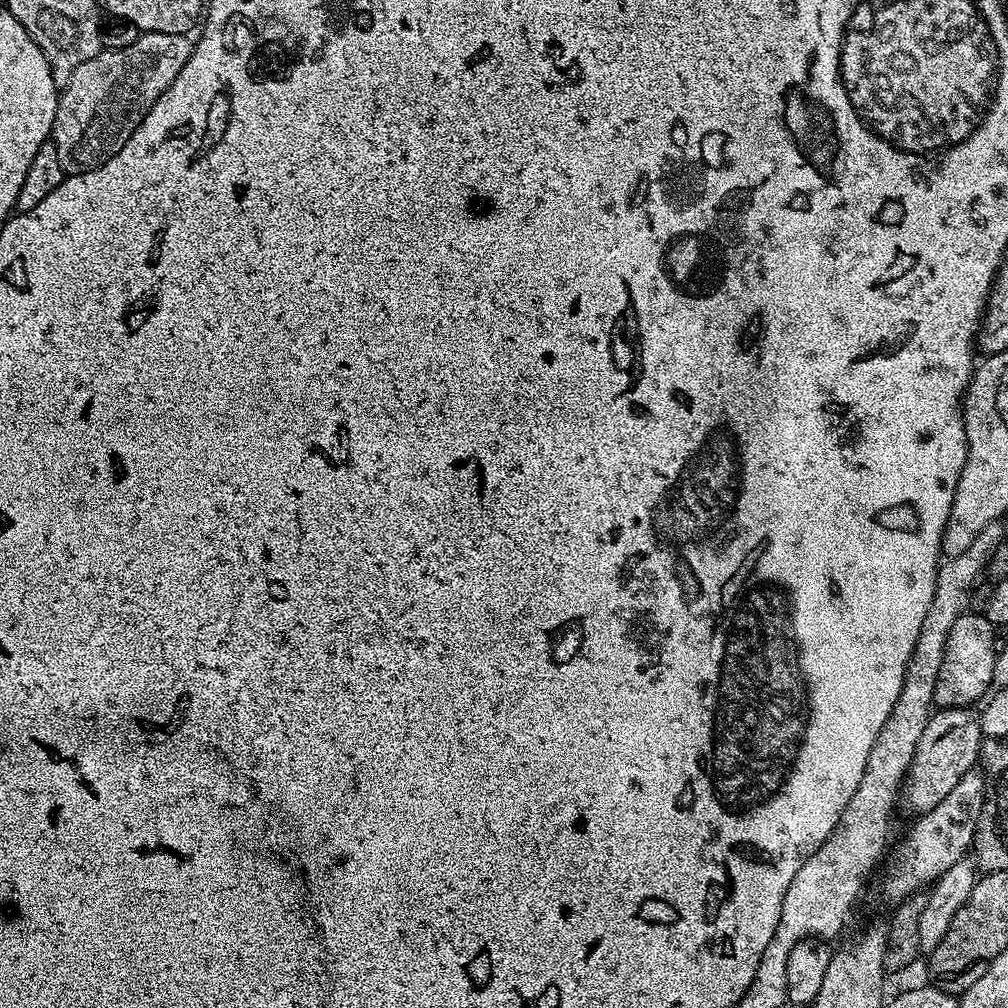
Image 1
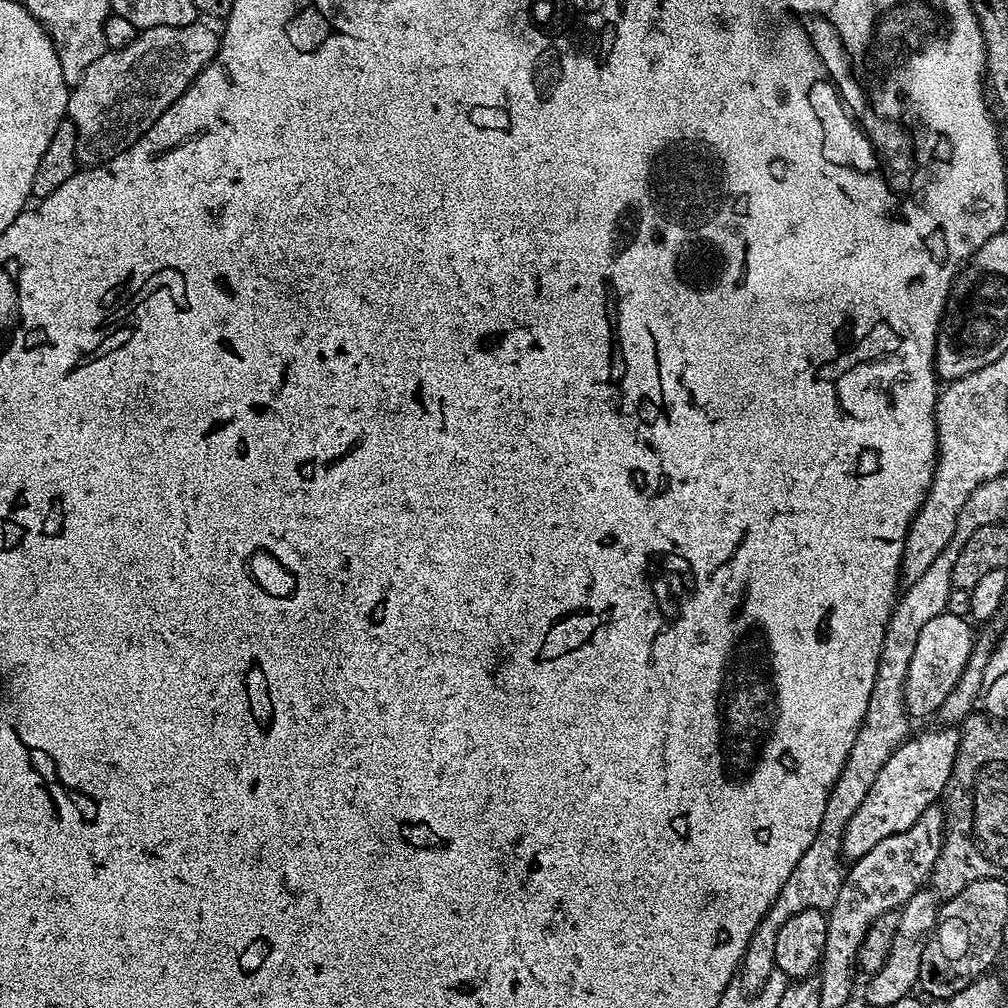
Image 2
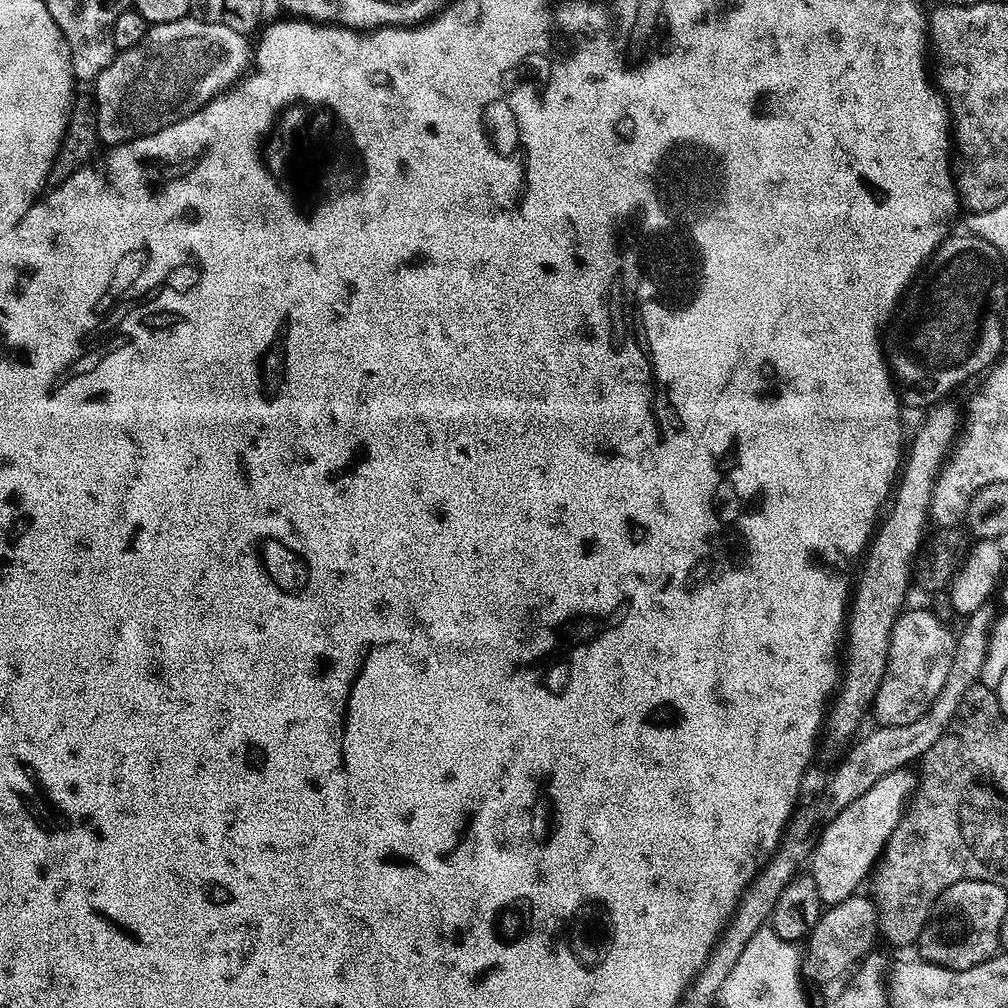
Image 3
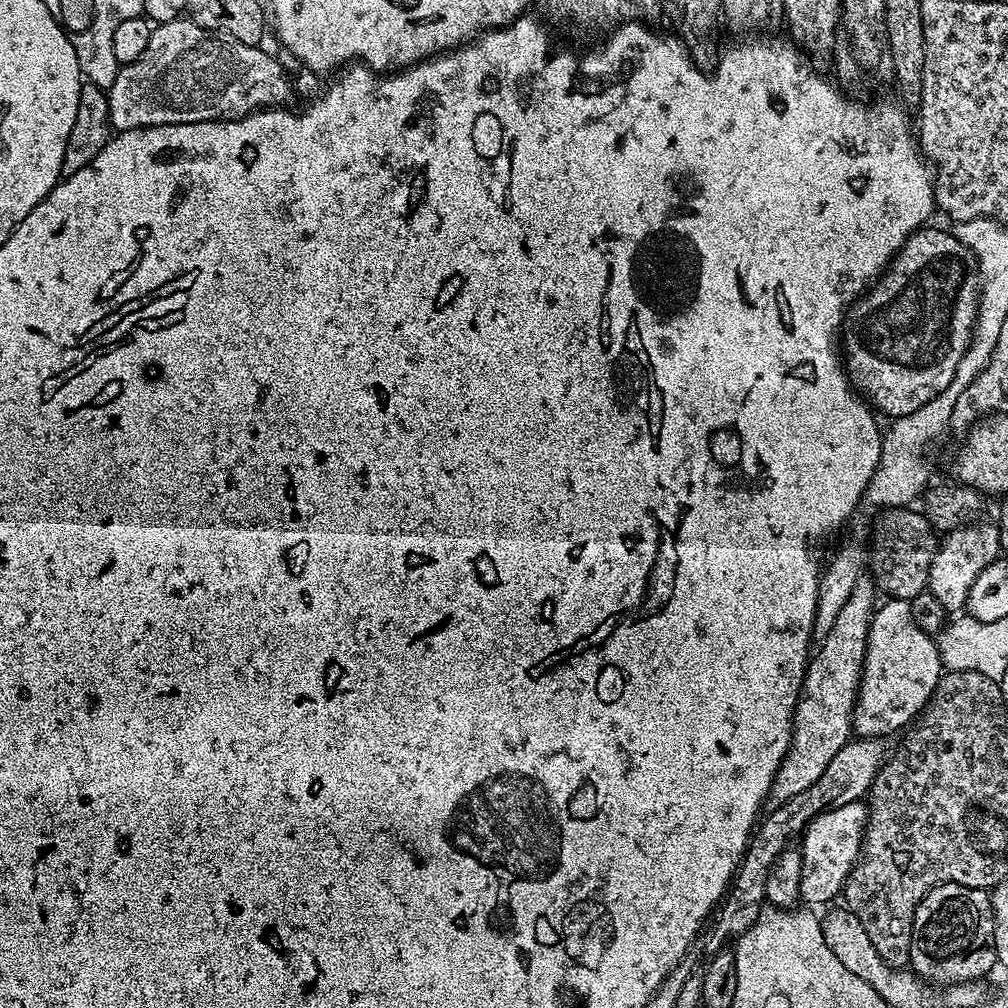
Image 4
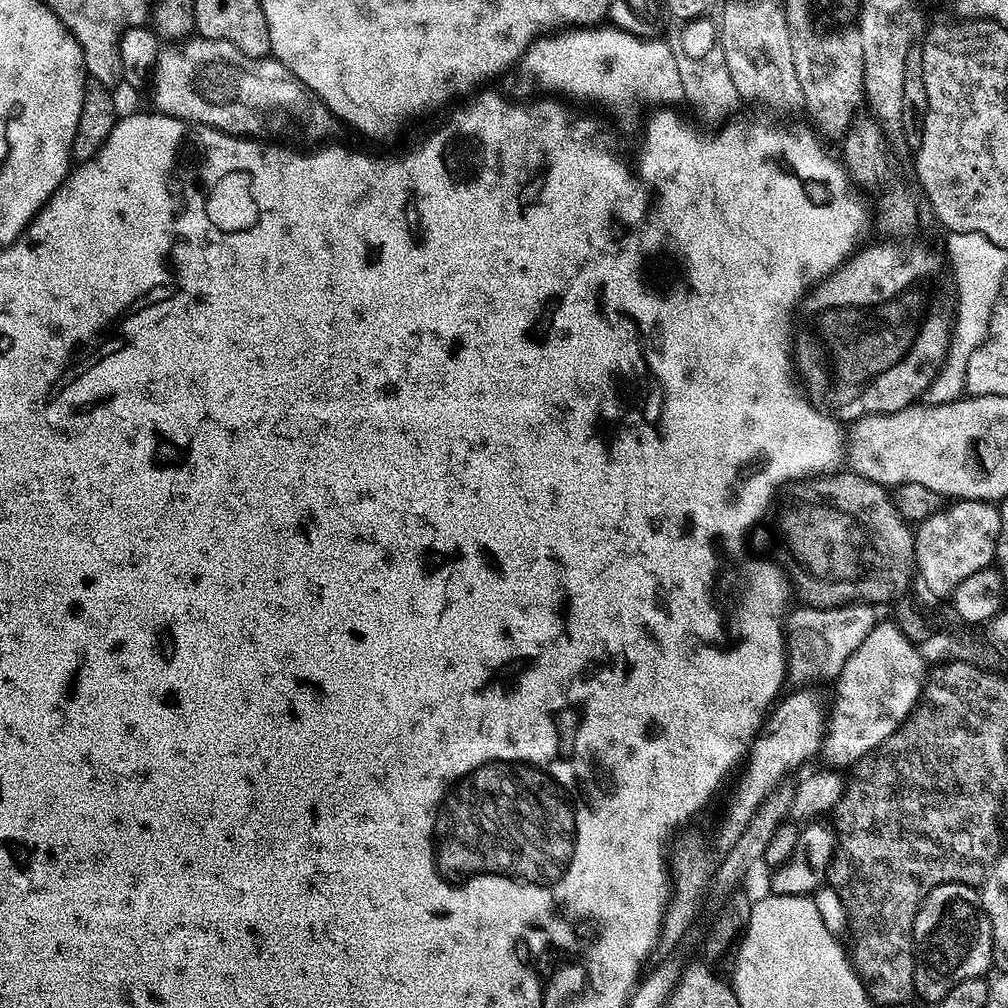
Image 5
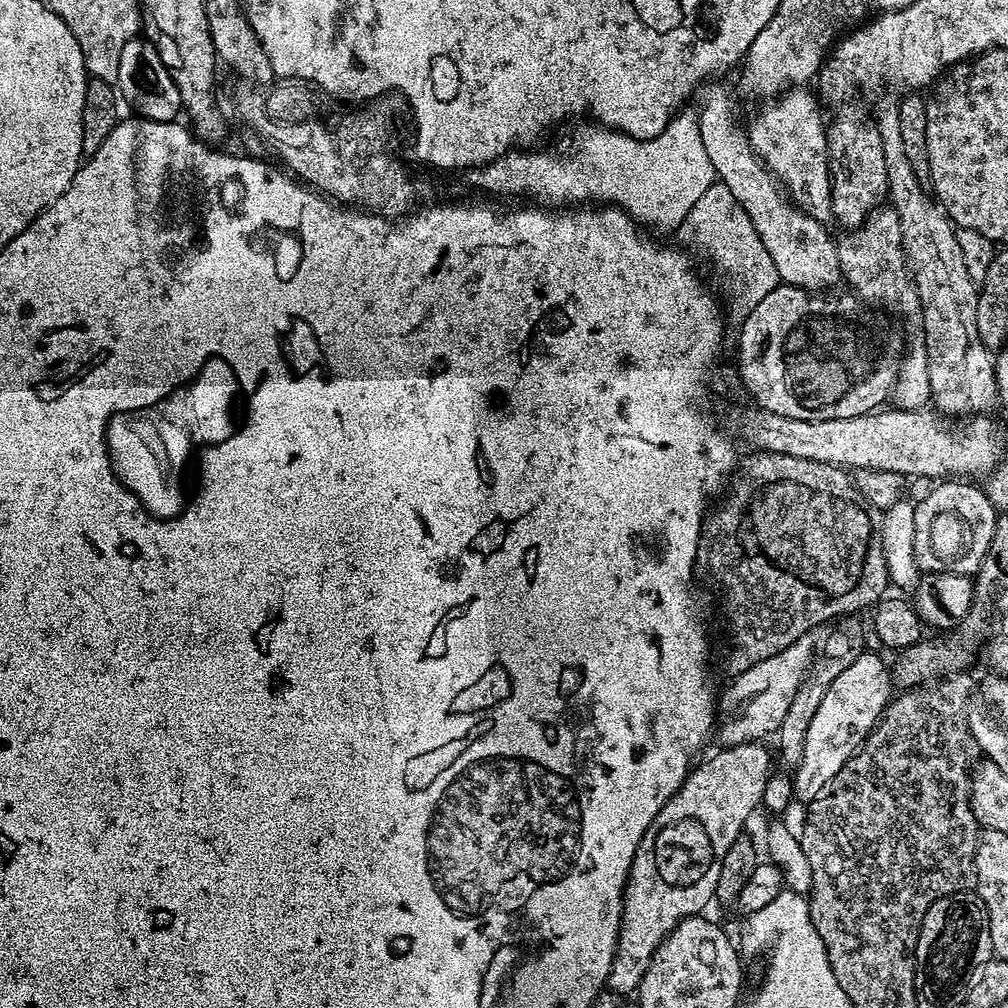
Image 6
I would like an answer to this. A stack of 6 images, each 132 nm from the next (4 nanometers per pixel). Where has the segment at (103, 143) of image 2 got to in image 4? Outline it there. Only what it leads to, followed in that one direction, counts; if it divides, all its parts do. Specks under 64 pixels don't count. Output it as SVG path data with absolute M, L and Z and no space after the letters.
M190 18L171 20L165 24L156 24L150 34L150 42L146 44L146 50L134 62L123 65L114 78L114 82L107 88L108 105L110 106L110 122L116 132L125 132L135 128L153 128L154 126L170 126L171 124L197 124L198 122L210 122L211 120L238 120L241 116L247 116L249 112L257 112L265 108L274 108L287 105L288 95L292 92L292 84L288 81L288 76L284 73L284 68L268 52L263 52L263 47L255 44L243 44L238 42L238 38L230 38L230 34L222 34L214 30L206 30L198 26Z

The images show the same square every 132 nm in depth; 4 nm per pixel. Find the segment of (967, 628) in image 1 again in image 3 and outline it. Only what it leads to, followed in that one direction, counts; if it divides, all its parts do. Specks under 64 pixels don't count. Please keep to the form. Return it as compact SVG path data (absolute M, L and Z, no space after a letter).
M911 607L901 611L899 618L894 622L894 630L890 634L890 654L886 662L886 674L876 690L876 696L872 700L870 707L871 714L876 715L875 723L881 728L885 728L886 726L906 726L906 722L914 722L914 718L922 718L922 714L926 714L926 710L932 705L934 698L938 698L938 694L942 690L942 682L946 682L946 674L950 674L950 662L952 661L952 655L956 649L956 638L953 629L948 629L949 625L945 623L945 621L940 620L927 607L910 608Z

